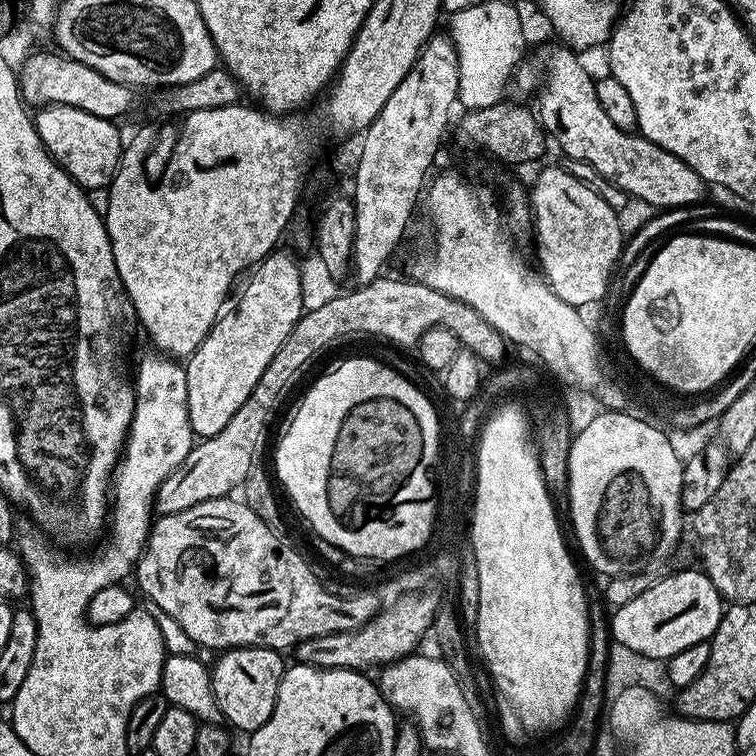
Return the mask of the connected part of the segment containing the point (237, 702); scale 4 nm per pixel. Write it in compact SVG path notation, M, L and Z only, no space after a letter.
M230 648L219 653L216 665L212 664L210 671L214 698L220 707L220 715L225 721L229 720L236 728L241 728L245 734L258 731L270 718L278 698L278 686L284 677L286 661L281 653L274 648Z

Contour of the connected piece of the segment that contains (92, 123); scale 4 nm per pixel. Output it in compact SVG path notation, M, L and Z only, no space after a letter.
M45 104L37 107L34 112L38 138L42 138L44 148L52 155L53 160L72 179L75 184L87 190L94 187L107 188L116 177L116 171L120 165L120 153L122 151L122 139L117 125L106 118L98 118L98 114L86 114L86 110L78 110L74 106L62 106L61 104Z

